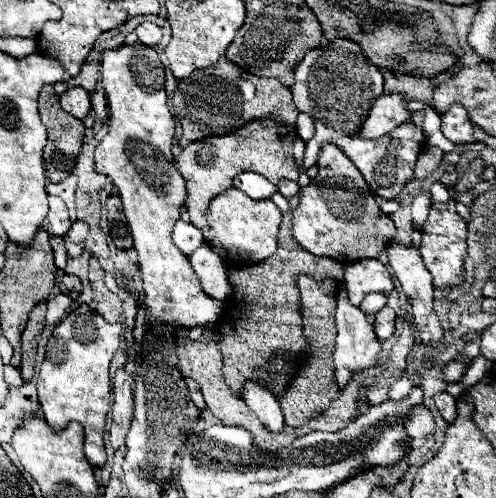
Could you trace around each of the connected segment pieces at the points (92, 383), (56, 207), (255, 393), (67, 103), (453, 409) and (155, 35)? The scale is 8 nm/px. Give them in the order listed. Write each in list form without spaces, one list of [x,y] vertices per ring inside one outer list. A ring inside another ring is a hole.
[[[81,304],[55,326],[37,380],[39,404],[47,424],[53,430],[63,430],[69,422],[79,422],[85,428],[85,456],[89,464],[97,468],[103,468],[107,460],[103,432],[107,410],[111,406],[109,364],[121,346],[121,336],[123,324],[109,324],[101,314],[93,312],[87,304]]]
[[[49,196],[49,214],[47,220],[51,224],[51,230],[55,236],[65,236],[65,232],[69,232],[71,222],[69,222],[69,214],[67,214],[67,206],[61,198],[57,196]]]
[[[245,382],[243,390],[245,390],[243,392],[245,404],[257,414],[261,424],[273,434],[283,432],[285,420],[283,420],[283,412],[281,412],[277,398],[273,398],[271,392],[267,392],[263,386],[259,386],[255,382]]]
[[[81,86],[77,88],[69,88],[61,94],[61,108],[65,112],[69,112],[71,116],[83,120],[89,112],[91,112],[91,100],[89,100],[89,92]]]
[[[449,392],[435,394],[435,406],[437,406],[437,410],[441,412],[441,416],[447,422],[455,420],[455,416],[457,416],[457,402],[455,402],[455,398]]]
[[[145,22],[145,24],[137,26],[135,34],[139,36],[139,42],[143,42],[143,44],[147,44],[147,46],[155,46],[155,44],[159,44],[159,40],[163,38],[161,28],[159,28],[157,24],[151,24],[151,22]]]

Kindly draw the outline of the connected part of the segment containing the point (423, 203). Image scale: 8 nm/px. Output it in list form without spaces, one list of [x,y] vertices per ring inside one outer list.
[[[423,192],[419,194],[415,200],[413,200],[413,226],[419,230],[425,220],[427,220],[427,214],[429,214],[429,208],[431,208],[431,194],[429,192]]]

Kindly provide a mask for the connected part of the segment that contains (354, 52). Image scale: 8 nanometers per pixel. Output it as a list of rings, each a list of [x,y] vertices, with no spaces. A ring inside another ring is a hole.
[[[337,38],[333,42],[323,42],[319,48],[307,52],[307,56],[297,64],[295,68],[295,84],[291,88],[293,92],[293,102],[301,112],[307,112],[313,122],[315,122],[315,136],[305,144],[305,156],[303,156],[303,166],[311,168],[317,164],[317,154],[321,150],[323,144],[337,144],[339,150],[357,166],[357,170],[363,174],[363,178],[367,180],[367,184],[371,186],[371,190],[381,196],[381,198],[395,198],[407,182],[411,182],[415,178],[415,162],[419,152],[425,146],[425,134],[423,134],[423,112],[415,112],[415,122],[401,126],[399,130],[389,132],[383,138],[373,140],[362,139],[356,135],[361,132],[361,120],[365,120],[365,116],[369,114],[369,108],[373,106],[373,100],[379,98],[383,94],[383,74],[377,66],[373,66],[367,56],[361,52],[361,48],[345,38]],[[353,72],[363,72],[363,78],[349,78],[349,74]]]

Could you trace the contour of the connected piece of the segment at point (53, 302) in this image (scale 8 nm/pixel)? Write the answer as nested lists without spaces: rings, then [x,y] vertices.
[[[59,294],[49,298],[47,302],[47,324],[55,326],[57,322],[61,322],[67,316],[67,310],[71,306],[71,298],[67,294]]]

